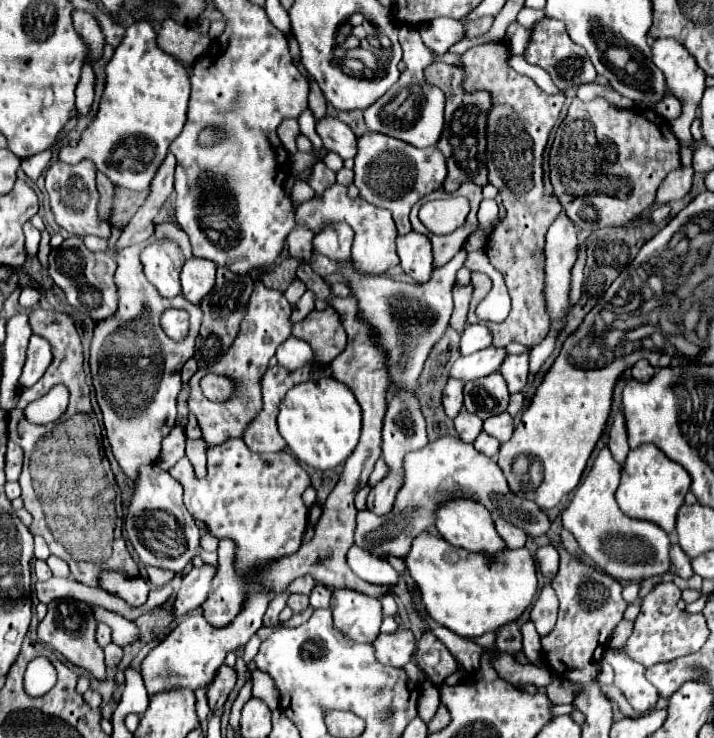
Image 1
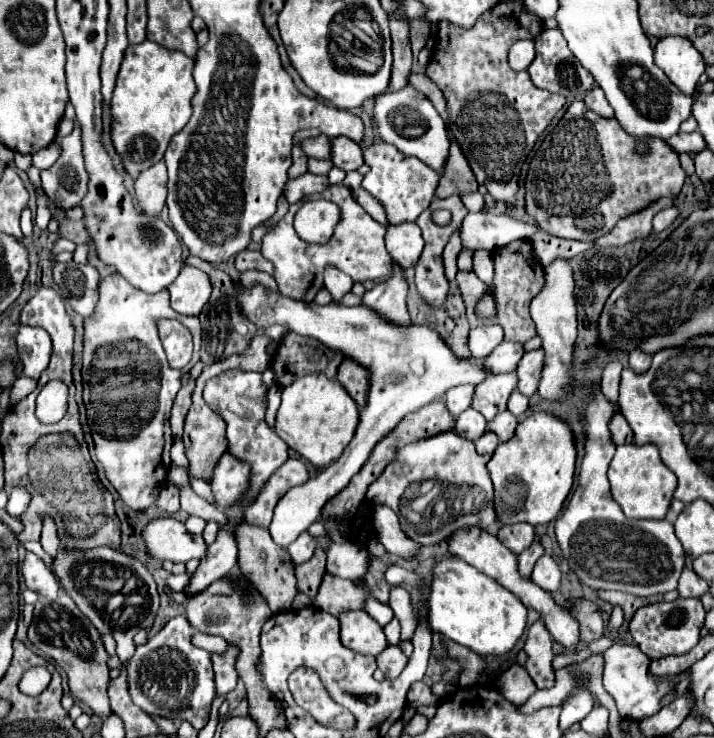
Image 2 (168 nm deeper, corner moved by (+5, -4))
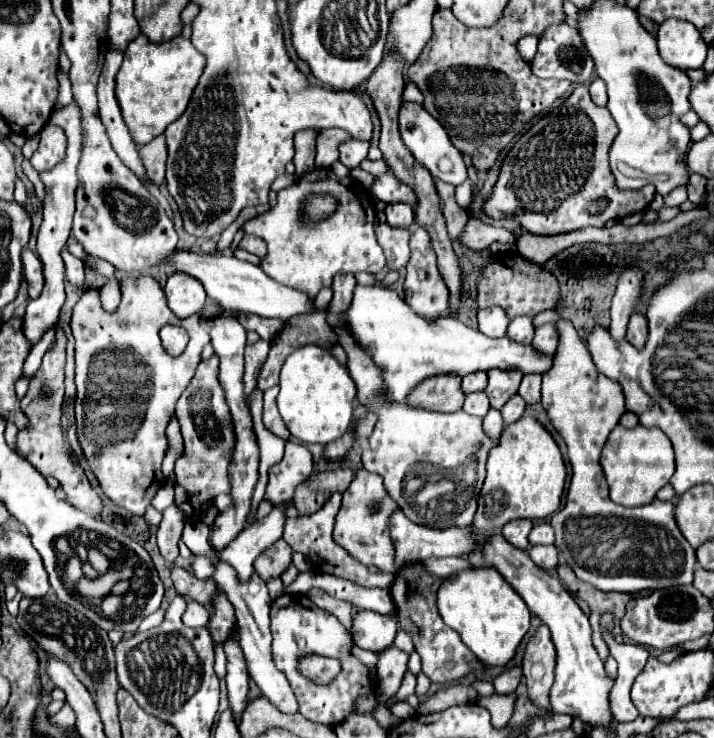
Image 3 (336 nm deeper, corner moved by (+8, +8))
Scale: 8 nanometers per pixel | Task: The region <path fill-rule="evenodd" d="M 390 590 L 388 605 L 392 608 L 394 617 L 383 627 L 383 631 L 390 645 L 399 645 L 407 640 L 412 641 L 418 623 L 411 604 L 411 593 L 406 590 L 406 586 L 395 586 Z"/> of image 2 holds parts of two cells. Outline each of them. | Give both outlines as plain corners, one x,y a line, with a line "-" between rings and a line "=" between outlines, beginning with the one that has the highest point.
395,586
390,589
389,606
400,623
399,644
413,639
418,623
415,618
415,610
411,604
411,593
406,590
406,586
=
393,617
391,622
383,627
383,631
390,645
398,645
400,638
400,623
397,617

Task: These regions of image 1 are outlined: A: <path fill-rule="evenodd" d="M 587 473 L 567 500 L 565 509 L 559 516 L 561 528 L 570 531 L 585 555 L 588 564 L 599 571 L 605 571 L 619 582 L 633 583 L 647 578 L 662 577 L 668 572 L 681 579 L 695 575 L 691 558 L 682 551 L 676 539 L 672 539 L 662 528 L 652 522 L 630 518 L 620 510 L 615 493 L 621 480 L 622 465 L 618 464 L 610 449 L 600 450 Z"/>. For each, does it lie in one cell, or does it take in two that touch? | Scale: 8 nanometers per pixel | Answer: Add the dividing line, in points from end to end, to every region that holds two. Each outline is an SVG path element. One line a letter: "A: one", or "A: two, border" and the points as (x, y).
A: two, border (672, 539), (668, 547), (669, 571)

